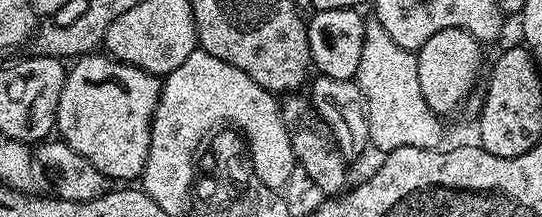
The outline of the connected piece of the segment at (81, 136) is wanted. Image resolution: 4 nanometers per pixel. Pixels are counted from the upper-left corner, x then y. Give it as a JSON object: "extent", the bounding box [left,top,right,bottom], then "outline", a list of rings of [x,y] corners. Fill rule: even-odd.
{"extent":[56,52,161,180],"outline":[[[104,52],[75,59],[64,76],[56,130],[74,152],[86,156],[109,180],[140,178],[148,162],[152,117],[160,103],[161,79]]]}

